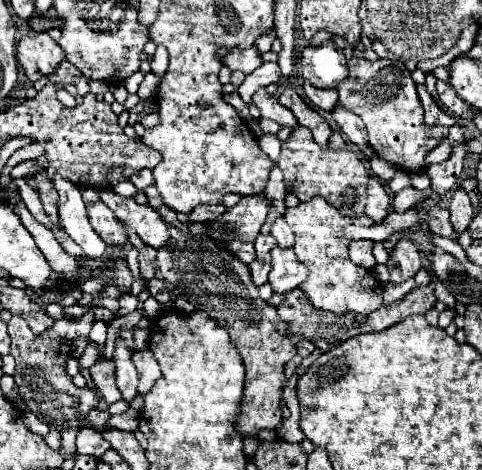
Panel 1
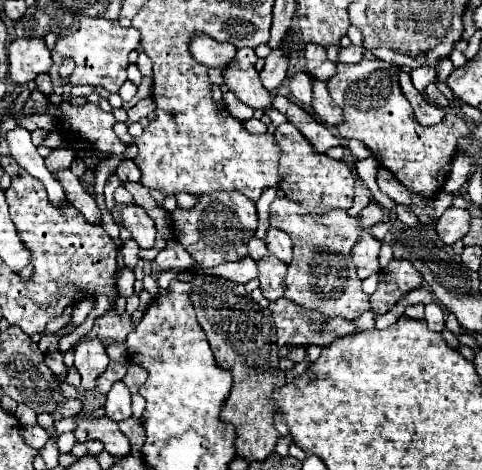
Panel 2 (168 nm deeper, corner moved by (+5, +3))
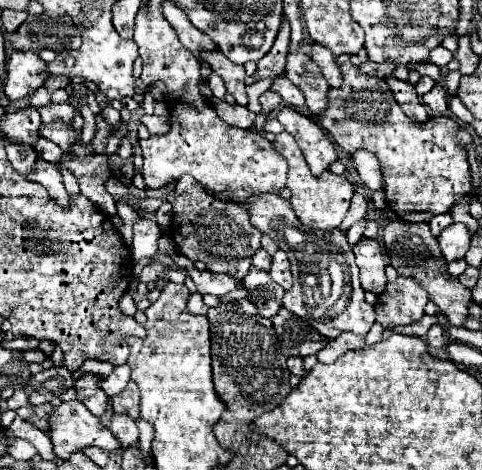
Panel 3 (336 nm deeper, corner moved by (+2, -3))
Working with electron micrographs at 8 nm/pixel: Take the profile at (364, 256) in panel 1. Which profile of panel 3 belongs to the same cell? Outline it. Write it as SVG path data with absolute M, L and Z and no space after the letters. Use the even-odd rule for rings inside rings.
M362 238L356 246L352 246L352 252L356 256L356 264L360 268L360 284L366 292L372 292L380 296L386 290L386 262L382 256L382 248L376 240Z

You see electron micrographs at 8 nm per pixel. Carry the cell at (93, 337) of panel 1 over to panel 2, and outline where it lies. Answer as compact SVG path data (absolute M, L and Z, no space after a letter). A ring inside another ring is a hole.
M99 338L81 340L75 346L75 368L81 374L81 386L83 388L93 390L97 376L105 372L107 364L109 364L109 356L107 356L105 346Z

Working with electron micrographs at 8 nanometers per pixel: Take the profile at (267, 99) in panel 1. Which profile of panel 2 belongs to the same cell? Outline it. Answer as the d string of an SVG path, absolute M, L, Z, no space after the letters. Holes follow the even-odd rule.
M241 48L233 60L233 64L223 72L225 84L239 100L243 100L253 110L267 110L271 108L269 90L261 84L259 72L255 70L255 50Z

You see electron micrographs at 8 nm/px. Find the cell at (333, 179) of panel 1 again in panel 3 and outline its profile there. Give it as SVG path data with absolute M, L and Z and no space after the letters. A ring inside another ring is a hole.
M280 132L274 138L274 148L278 150L278 154L282 154L282 158L286 158L288 162L288 182L286 188L292 192L290 196L290 206L294 210L294 214L298 216L298 220L306 226L306 228L320 228L320 230L334 230L340 226L340 222L344 220L348 206L350 206L350 198L354 194L354 186L346 180L346 176L336 176L330 170L326 170L320 178L314 178L310 174L310 168L304 162L304 156L296 144L294 138L290 138L290 134Z

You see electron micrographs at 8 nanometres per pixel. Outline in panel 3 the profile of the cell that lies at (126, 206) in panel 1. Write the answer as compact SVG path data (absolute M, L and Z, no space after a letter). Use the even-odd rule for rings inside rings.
M140 218L134 224L134 242L132 242L132 258L152 258L158 252L160 226L150 218Z

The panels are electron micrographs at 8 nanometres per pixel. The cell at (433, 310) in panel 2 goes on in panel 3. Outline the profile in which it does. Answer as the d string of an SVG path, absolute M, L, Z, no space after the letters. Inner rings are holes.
M432 326L432 328L428 330L428 334L426 334L426 342L428 342L428 346L432 346L432 348L444 346L444 330L442 330L442 326Z

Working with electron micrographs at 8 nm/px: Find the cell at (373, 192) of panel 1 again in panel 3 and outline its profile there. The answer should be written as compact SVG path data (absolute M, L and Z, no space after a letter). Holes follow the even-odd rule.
M356 192L354 196L352 196L350 210L348 210L346 218L344 218L344 220L342 220L342 224L340 224L340 230L342 230L342 232L346 232L352 224L356 224L358 220L362 220L362 218L366 216L366 210L368 210L368 202L364 200L364 196L362 196L362 194L358 194L358 192Z

